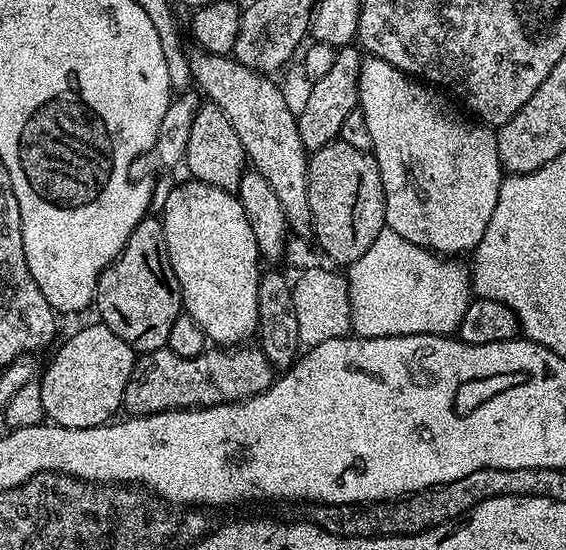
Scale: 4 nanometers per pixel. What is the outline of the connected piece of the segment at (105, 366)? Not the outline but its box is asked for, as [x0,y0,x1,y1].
[40,321,135,429]

